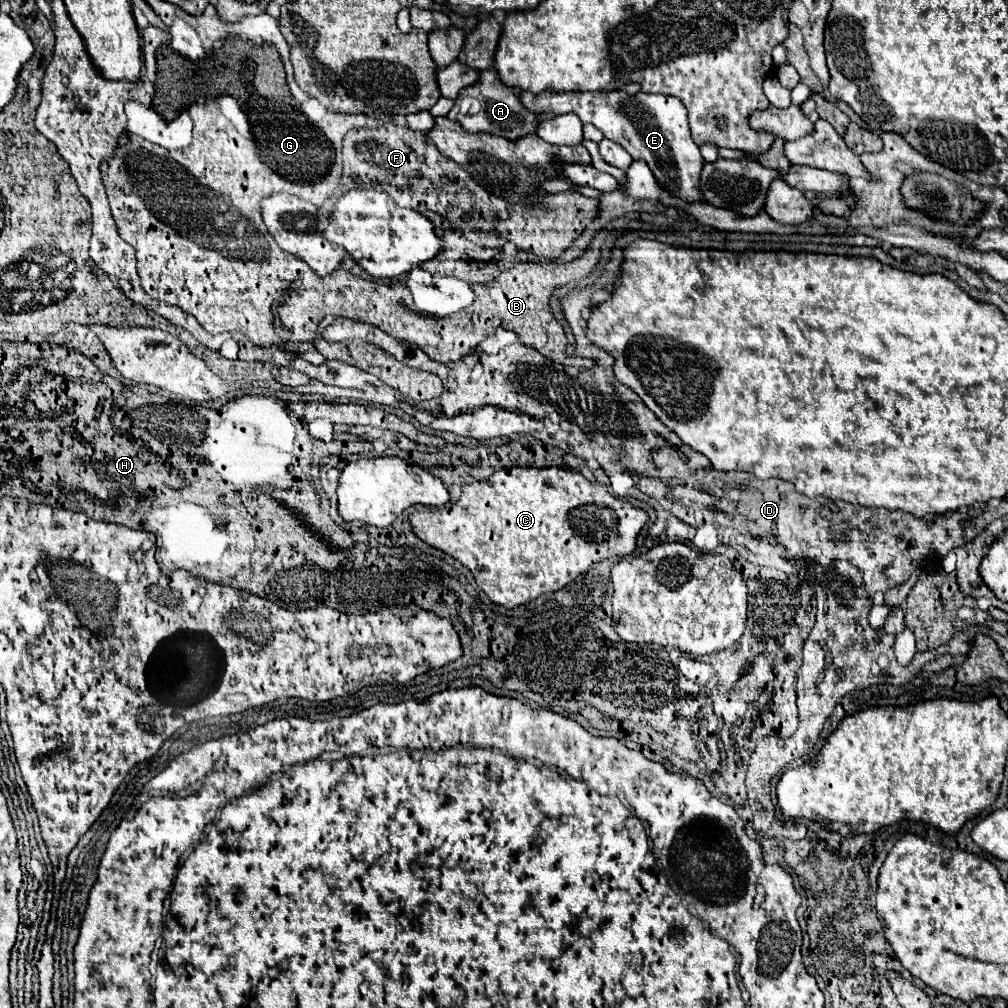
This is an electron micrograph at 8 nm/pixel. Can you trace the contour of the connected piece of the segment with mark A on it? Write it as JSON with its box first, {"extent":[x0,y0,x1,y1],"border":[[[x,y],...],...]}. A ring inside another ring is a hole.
{"extent":[446,71,538,139],"border":[[[492,71],[480,73],[480,85],[472,85],[472,87],[464,89],[464,93],[460,93],[460,97],[456,101],[456,107],[446,117],[450,121],[460,123],[470,133],[490,133],[490,135],[500,135],[500,137],[506,137],[506,139],[520,139],[522,135],[530,135],[538,129],[538,115],[528,111],[522,105],[516,91],[512,87],[500,83],[496,73],[492,73]],[[464,97],[474,97],[474,99],[480,101],[480,111],[476,115],[460,113],[460,99],[464,99]]]}

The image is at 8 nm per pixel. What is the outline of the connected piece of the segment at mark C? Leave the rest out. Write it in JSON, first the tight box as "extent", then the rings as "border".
{"extent":[410,467,648,609],"border":[[[510,467],[510,469],[500,469],[496,471],[490,479],[486,481],[476,481],[470,485],[462,487],[462,495],[456,503],[446,503],[444,507],[418,507],[412,515],[410,515],[410,525],[412,525],[412,533],[422,539],[424,543],[428,543],[430,547],[454,557],[456,561],[460,561],[464,567],[468,567],[478,583],[478,587],[490,597],[492,603],[502,605],[506,609],[514,609],[518,605],[528,605],[530,601],[534,601],[536,597],[544,595],[544,593],[554,593],[560,591],[564,585],[568,585],[572,579],[576,579],[580,573],[584,573],[592,563],[608,559],[612,555],[628,555],[634,551],[636,547],[636,537],[640,533],[640,529],[648,523],[648,515],[642,509],[636,509],[634,505],[630,505],[628,501],[616,499],[608,493],[608,489],[600,483],[592,483],[586,477],[582,477],[578,471],[570,471],[570,469],[558,469],[558,467],[546,467],[546,469],[536,469],[536,467]]]}

